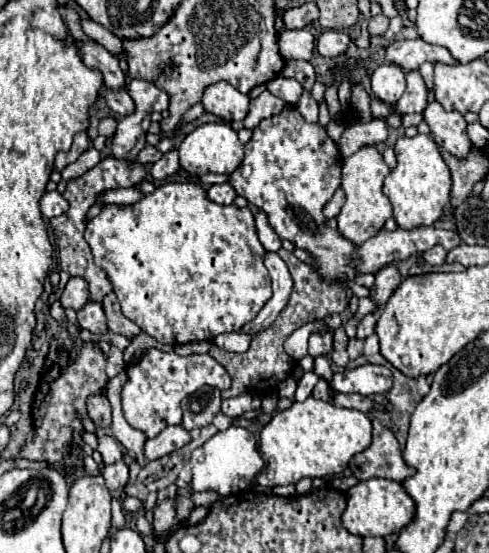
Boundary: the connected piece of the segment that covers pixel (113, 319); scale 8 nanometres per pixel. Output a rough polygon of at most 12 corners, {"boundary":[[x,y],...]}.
{"boundary":[[117,296],[103,300],[109,330],[123,336],[137,336],[141,328],[121,314]]}

